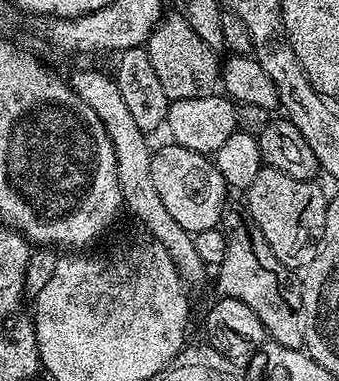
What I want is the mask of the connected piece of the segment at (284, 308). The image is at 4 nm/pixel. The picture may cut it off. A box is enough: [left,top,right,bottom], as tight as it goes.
[216,209,305,350]

